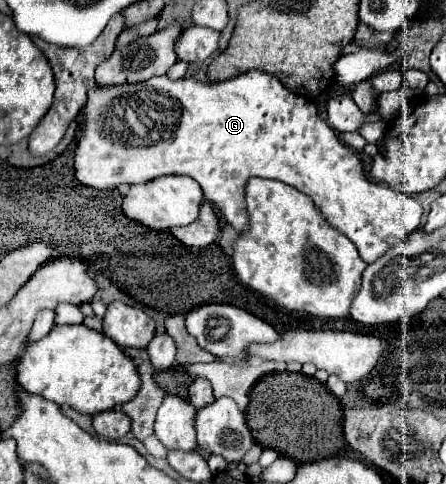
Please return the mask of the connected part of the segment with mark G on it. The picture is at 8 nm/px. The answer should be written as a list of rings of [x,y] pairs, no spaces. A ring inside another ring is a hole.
[[[247,71],[219,83],[201,83],[193,77],[171,81],[163,75],[133,85],[95,85],[87,93],[87,103],[77,123],[81,133],[75,149],[75,177],[83,185],[113,189],[121,183],[147,183],[161,175],[189,175],[201,185],[205,199],[217,205],[225,221],[231,223],[239,235],[249,229],[243,191],[251,177],[277,179],[309,195],[327,223],[355,243],[365,263],[377,261],[393,245],[405,241],[421,223],[423,207],[417,199],[383,183],[373,183],[363,171],[361,157],[341,145],[335,131],[319,119],[317,107],[291,93],[277,77],[265,71]]]

